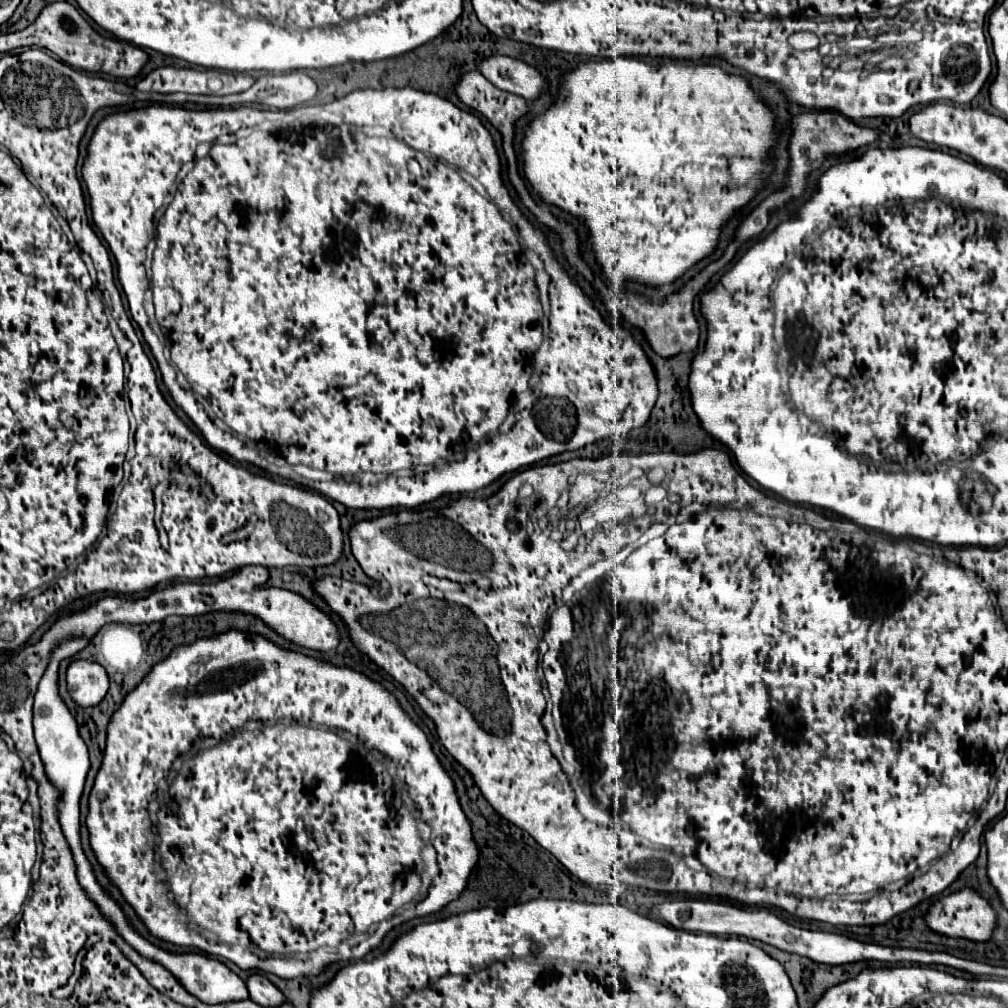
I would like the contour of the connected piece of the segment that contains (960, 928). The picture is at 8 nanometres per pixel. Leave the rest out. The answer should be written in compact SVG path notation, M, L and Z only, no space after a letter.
M964 887L956 893L950 893L950 895L936 899L928 907L924 921L926 921L928 929L938 935L946 935L946 937L954 937L954 939L970 939L970 941L978 941L978 943L990 941L994 929L998 927L998 915L992 909L990 901L986 897L982 897L972 887Z

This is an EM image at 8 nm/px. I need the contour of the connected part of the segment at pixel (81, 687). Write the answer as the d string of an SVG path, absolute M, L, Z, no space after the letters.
M76 659L70 663L66 673L66 683L72 699L80 707L98 705L108 693L108 673L102 665L92 661Z

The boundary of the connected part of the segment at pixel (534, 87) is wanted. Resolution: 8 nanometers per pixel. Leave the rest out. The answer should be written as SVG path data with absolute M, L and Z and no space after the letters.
M506 55L486 57L476 63L476 69L502 91L520 95L526 101L536 99L546 83L544 77L534 67Z

